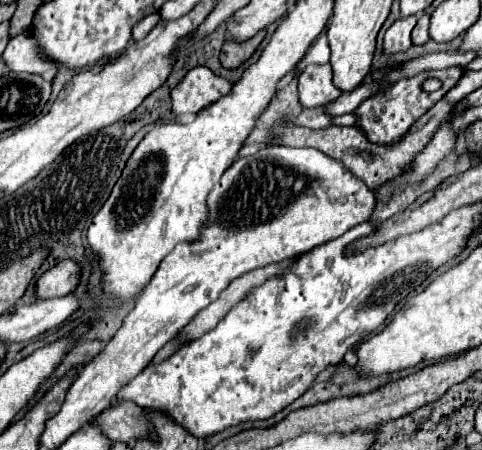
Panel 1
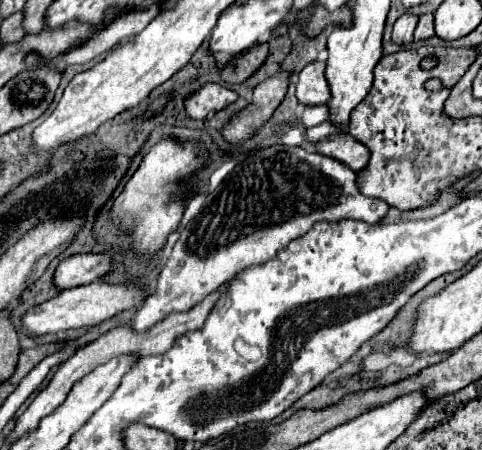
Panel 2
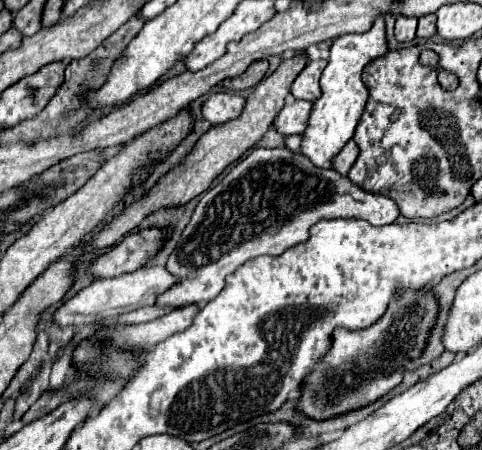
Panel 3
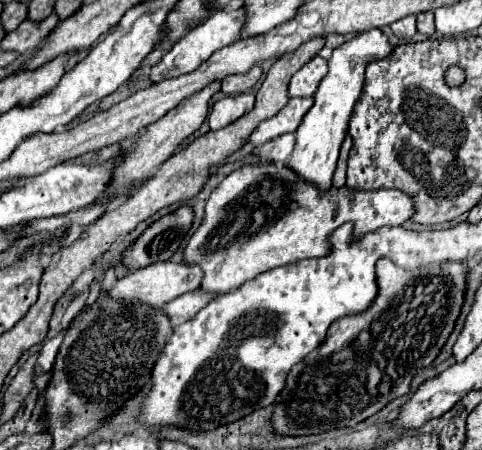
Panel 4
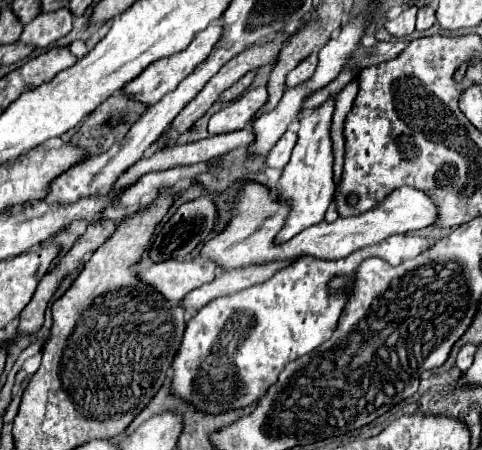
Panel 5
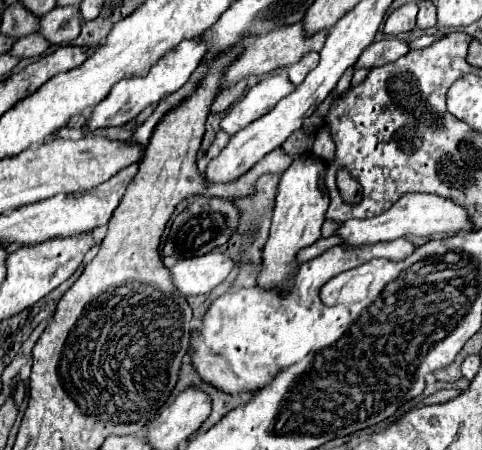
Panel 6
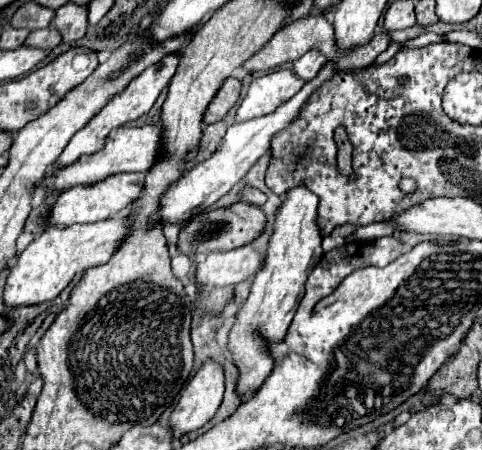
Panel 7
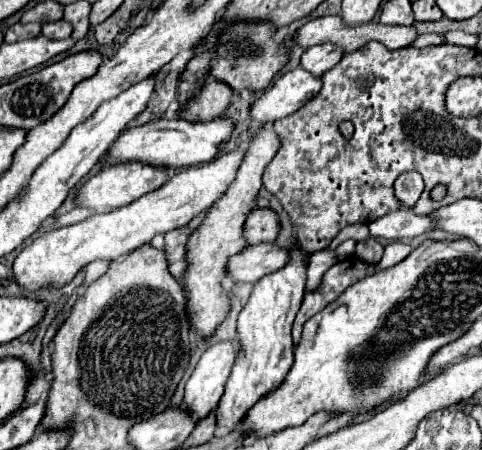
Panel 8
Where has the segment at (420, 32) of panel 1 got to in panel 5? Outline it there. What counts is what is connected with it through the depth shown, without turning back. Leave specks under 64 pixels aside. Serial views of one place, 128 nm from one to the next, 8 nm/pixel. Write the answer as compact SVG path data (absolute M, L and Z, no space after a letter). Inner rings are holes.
M422 6L418 10L418 20L416 20L416 30L428 30L436 22L436 10L432 6Z

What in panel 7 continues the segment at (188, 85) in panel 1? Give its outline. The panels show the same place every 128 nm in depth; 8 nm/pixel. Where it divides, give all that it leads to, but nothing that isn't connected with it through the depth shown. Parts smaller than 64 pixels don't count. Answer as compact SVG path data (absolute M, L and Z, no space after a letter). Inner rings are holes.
M278 70L266 76L254 78L254 82L248 88L246 98L242 100L238 108L236 122L270 114L280 104L288 102L302 86L304 86L304 80L300 80L294 74L294 70Z

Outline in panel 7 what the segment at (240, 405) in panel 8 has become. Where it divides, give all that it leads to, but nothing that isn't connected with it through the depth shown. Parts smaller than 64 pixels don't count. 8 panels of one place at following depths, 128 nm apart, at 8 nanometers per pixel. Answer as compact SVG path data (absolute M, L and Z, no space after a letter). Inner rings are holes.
M294 188L286 194L286 200L282 202L276 216L274 234L270 238L264 268L254 276L250 296L236 312L228 350L238 368L236 394L240 396L256 392L270 376L276 364L274 358L270 356L270 346L284 340L286 330L304 296L306 278L310 276L312 268L320 262L320 256L324 254L320 246L322 236L316 226L316 208L318 208L318 196L312 194L308 188Z

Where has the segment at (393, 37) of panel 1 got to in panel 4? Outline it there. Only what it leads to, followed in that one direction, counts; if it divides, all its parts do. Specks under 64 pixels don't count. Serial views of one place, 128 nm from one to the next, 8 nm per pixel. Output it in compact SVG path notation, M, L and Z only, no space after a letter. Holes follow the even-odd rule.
M406 16L406 18L398 20L398 22L394 22L390 28L392 28L394 36L398 36L402 40L408 40L408 38L412 38L416 34L416 16Z

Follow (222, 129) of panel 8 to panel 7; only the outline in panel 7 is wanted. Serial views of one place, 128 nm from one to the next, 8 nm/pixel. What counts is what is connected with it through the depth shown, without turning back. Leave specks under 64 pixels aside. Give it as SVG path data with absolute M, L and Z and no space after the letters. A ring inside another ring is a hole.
M160 124L116 128L106 138L104 150L90 154L90 156L82 156L78 162L74 162L68 168L60 168L60 172L44 178L40 186L46 190L52 190L52 188L66 190L66 188L78 186L78 184L94 184L98 180L104 180L106 176L120 174L120 172L148 172L148 168L152 168L152 164L156 164L156 156L160 156L158 140L160 140Z

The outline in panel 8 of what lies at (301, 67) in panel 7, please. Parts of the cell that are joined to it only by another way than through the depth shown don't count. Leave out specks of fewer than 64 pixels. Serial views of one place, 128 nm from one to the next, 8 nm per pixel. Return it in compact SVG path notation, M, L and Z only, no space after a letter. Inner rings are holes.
M334 44L312 46L302 54L302 68L320 78L320 76L324 76L324 72L328 72L332 66L336 66L336 62L342 56L344 56L344 52L340 52L340 48L336 48Z

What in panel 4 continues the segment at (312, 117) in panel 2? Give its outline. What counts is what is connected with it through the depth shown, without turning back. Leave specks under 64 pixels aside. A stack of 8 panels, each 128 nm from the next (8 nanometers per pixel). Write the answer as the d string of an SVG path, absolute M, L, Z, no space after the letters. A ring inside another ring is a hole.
M290 98L290 102L288 102L276 116L264 120L264 122L250 134L248 142L250 142L252 146L260 146L260 144L264 144L264 142L268 142L268 140L274 140L274 138L280 136L280 134L294 132L294 130L300 126L304 114L312 108L312 104L314 104L314 98Z

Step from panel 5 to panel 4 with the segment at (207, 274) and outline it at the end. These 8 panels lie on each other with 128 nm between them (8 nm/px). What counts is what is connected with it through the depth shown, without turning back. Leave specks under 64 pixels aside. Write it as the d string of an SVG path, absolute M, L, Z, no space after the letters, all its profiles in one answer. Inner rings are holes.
M156 262L156 264L144 266L144 268L140 268L140 270L130 272L130 274L124 276L124 278L120 278L120 280L108 290L108 294L110 294L112 298L116 298L116 300L122 300L122 302L142 302L142 304L148 304L148 306L154 306L154 308L162 308L164 304L168 304L168 302L174 300L176 296L200 288L202 276L204 276L204 272L202 272L202 268L196 266L196 264Z

